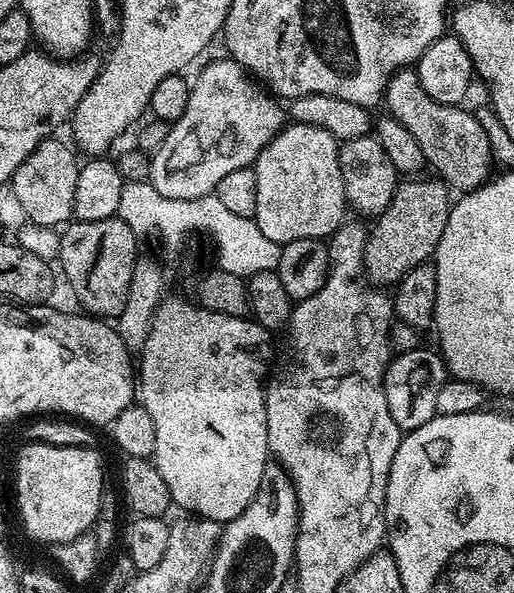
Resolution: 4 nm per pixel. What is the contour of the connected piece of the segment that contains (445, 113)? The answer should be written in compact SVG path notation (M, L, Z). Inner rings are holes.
M413 67L400 68L390 75L384 93L385 104L385 111L412 133L427 165L431 169L434 167L438 171L435 173L451 189L459 188L457 191L465 194L491 179L490 167L495 167L496 161L494 151L488 146L488 134L484 134L481 120L473 111L465 112L465 107L441 104L428 98Z

